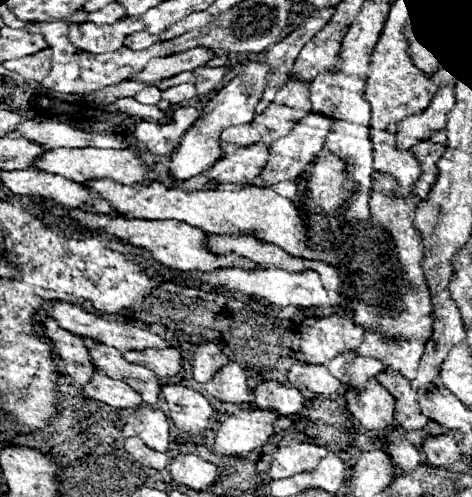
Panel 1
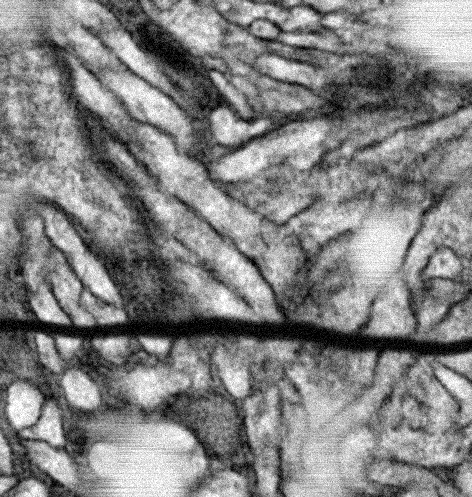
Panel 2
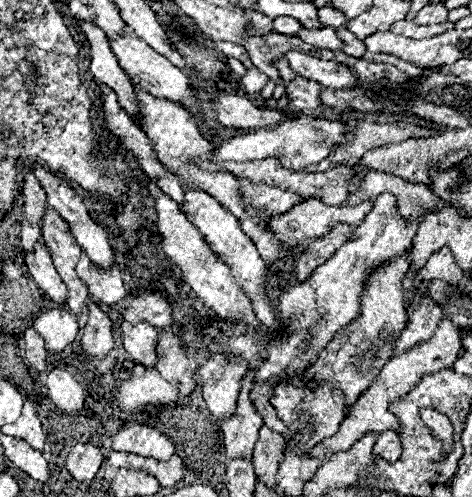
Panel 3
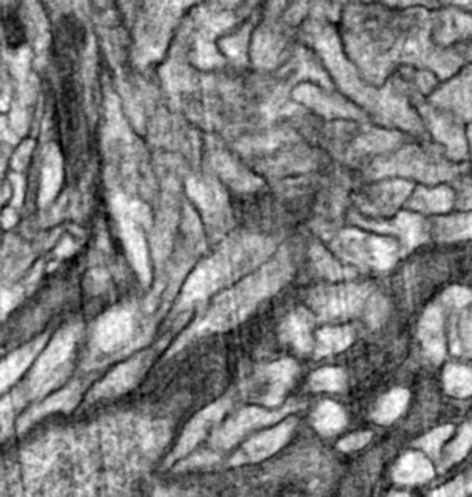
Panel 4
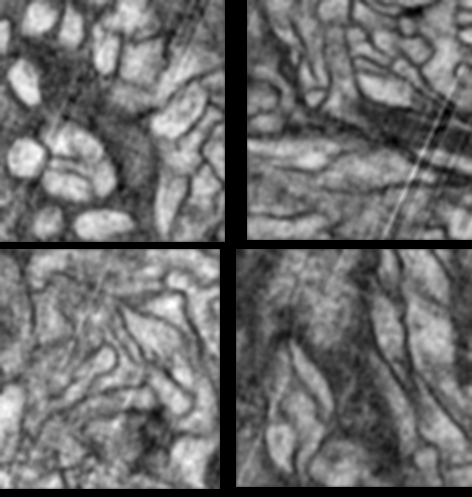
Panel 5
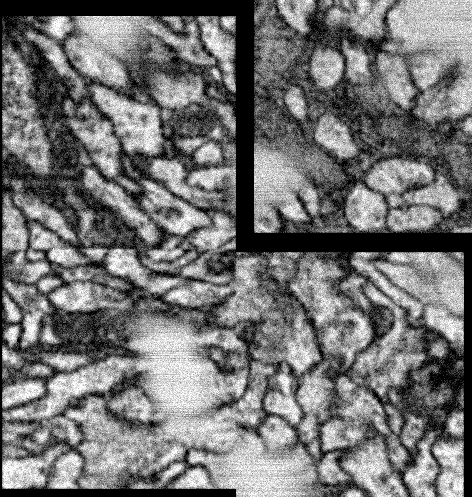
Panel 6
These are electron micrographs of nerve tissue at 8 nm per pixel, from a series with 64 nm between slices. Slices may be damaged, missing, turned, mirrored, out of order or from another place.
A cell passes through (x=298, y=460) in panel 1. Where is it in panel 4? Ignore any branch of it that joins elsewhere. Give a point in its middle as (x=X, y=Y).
(x=430, y=332)

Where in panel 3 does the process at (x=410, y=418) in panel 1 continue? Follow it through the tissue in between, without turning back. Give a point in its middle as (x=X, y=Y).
(x=270, y=454)

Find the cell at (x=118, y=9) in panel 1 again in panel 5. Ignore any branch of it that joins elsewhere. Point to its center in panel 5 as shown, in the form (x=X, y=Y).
(x=361, y=13)

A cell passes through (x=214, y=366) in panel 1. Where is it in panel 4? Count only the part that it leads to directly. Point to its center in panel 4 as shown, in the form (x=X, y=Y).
(x=297, y=327)

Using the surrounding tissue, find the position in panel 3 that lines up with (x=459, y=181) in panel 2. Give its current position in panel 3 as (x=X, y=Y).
(x=467, y=187)

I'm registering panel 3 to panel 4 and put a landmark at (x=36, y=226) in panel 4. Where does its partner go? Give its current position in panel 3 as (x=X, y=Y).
(x=276, y=51)

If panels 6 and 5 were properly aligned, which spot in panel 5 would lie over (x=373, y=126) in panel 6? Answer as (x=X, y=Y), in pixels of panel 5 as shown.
(x=65, y=83)

